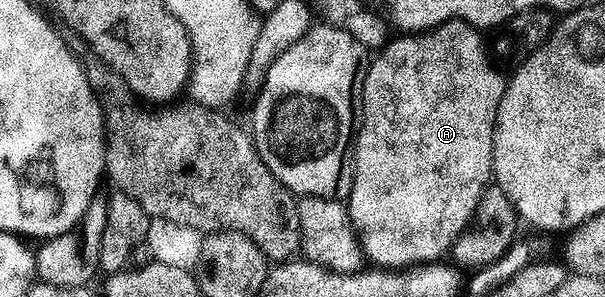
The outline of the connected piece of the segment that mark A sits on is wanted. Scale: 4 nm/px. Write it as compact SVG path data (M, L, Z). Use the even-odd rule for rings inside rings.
M451 19L442 25L432 28L431 31L421 31L419 33L404 33L399 37L393 38L391 41L384 44L375 52L374 58L368 64L368 72L366 73L366 81L362 89L362 97L360 98L360 131L356 135L356 176L352 182L352 191L348 194L346 206L348 216L352 218L352 228L356 231L356 236L360 239L360 246L364 249L364 254L369 260L372 259L377 268L380 269L403 269L406 267L415 267L417 263L435 263L443 260L445 256L451 252L453 241L464 231L465 227L471 222L473 215L476 213L476 206L480 203L480 198L484 196L484 190L493 182L494 176L492 173L492 146L494 145L494 129L496 128L496 118L498 117L498 105L502 101L502 93L506 93L508 88L508 79L503 75L498 68L492 64L492 59L488 56L488 51L484 48L484 39L479 30L470 26L468 23L463 23L461 19Z

